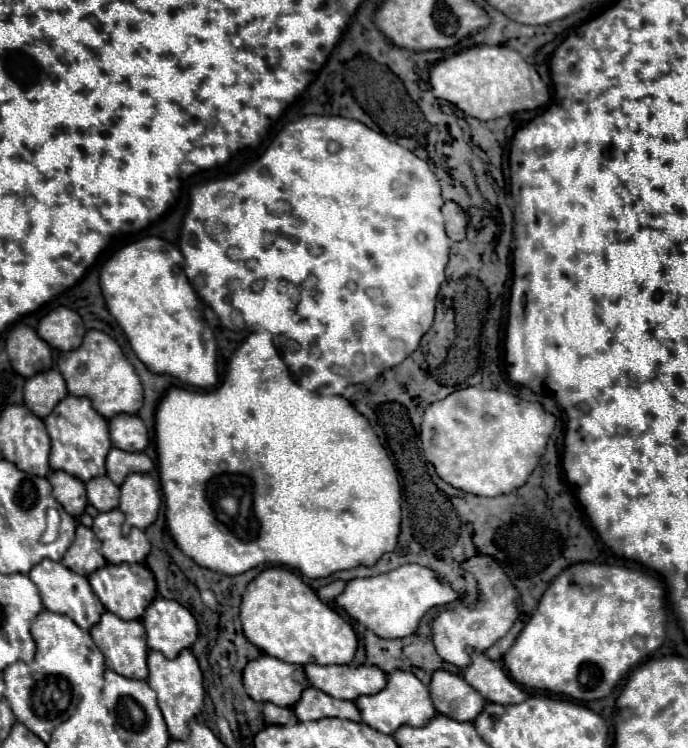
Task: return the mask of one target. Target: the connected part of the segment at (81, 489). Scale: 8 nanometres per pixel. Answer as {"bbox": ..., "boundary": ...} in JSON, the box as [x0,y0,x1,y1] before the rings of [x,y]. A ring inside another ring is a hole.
{"bbox":[46,470,88,516],"boundary":[[[52,470],[46,478],[52,484],[52,496],[64,506],[64,510],[70,516],[80,516],[88,504],[84,482],[62,470]]]}

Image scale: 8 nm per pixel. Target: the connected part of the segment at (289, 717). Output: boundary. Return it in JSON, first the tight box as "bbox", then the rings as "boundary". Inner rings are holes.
{"bbox":[262,702,298,724],"boundary":[[[266,702],[262,712],[264,712],[264,722],[266,724],[296,724],[298,722],[292,708],[282,708],[282,706]]]}

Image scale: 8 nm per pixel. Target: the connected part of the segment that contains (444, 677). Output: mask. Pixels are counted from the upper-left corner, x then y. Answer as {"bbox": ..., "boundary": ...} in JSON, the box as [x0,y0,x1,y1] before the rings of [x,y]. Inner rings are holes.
{"bbox":[430,670,486,722],"boundary":[[[434,670],[430,698],[440,714],[468,722],[472,722],[486,704],[486,700],[472,686],[468,686],[462,676],[448,670]]]}

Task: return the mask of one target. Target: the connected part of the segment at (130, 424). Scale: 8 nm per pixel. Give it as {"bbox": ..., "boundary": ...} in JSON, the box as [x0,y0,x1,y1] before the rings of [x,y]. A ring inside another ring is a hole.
{"bbox":[108,414,148,452],"boundary":[[[120,414],[108,420],[110,426],[110,440],[120,450],[136,452],[144,450],[148,446],[148,430],[144,422],[138,416],[132,414]]]}

